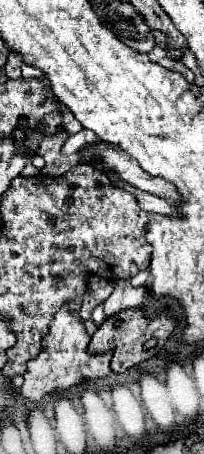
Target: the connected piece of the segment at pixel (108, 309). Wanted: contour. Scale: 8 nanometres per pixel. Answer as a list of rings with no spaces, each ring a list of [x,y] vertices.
[[[124,278],[124,280],[114,280],[114,290],[110,294],[110,298],[104,302],[104,312],[106,316],[112,316],[120,310],[126,310],[126,308],[136,308],[144,302],[146,298],[146,290],[144,286],[140,288],[134,288],[130,284],[130,278]]]

